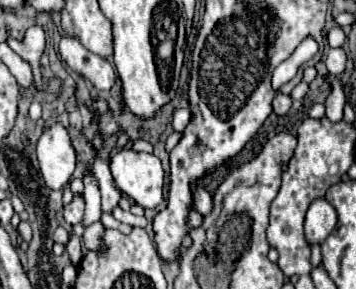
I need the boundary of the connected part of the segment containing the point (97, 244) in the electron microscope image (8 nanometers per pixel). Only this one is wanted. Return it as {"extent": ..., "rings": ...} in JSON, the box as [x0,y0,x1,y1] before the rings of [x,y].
{"extent":[84,223,102,249],"rings":[[[92,223],[86,231],[84,231],[84,245],[86,249],[100,249],[102,247],[102,223]]]}

